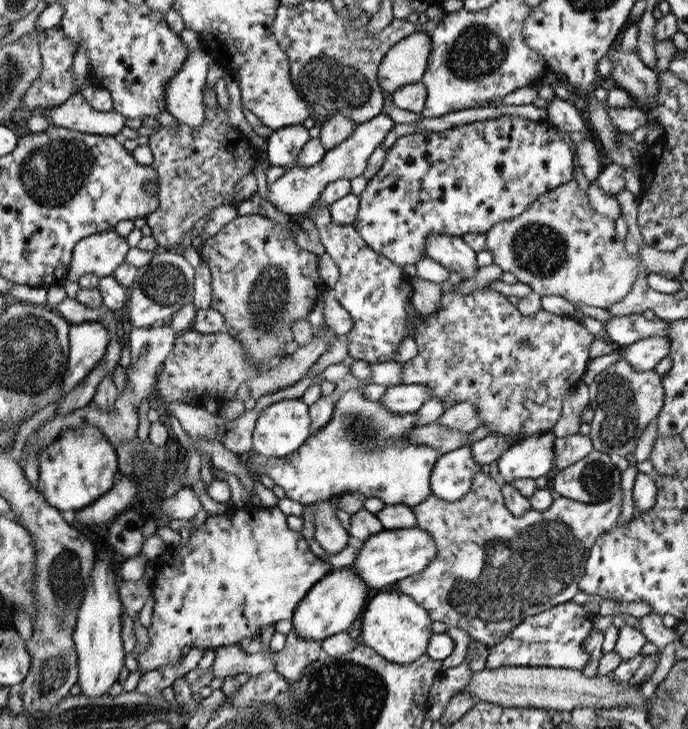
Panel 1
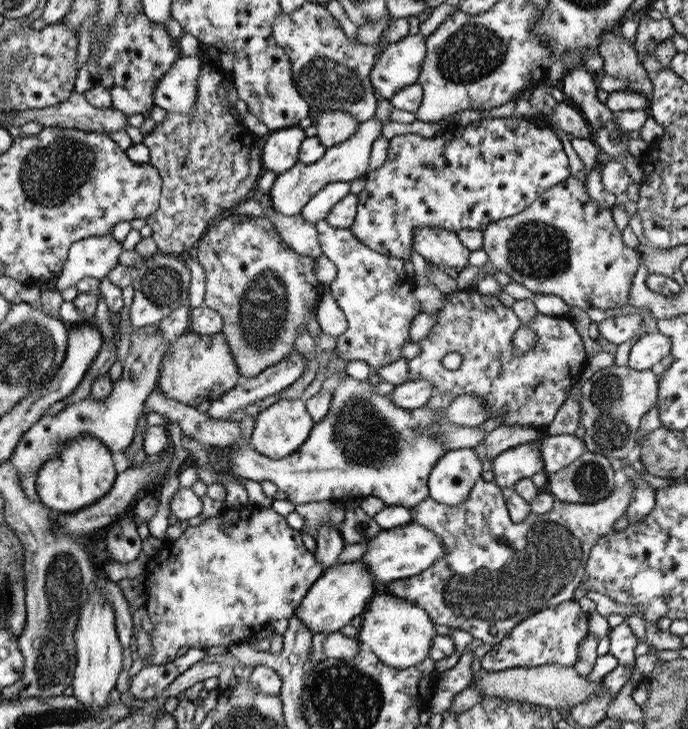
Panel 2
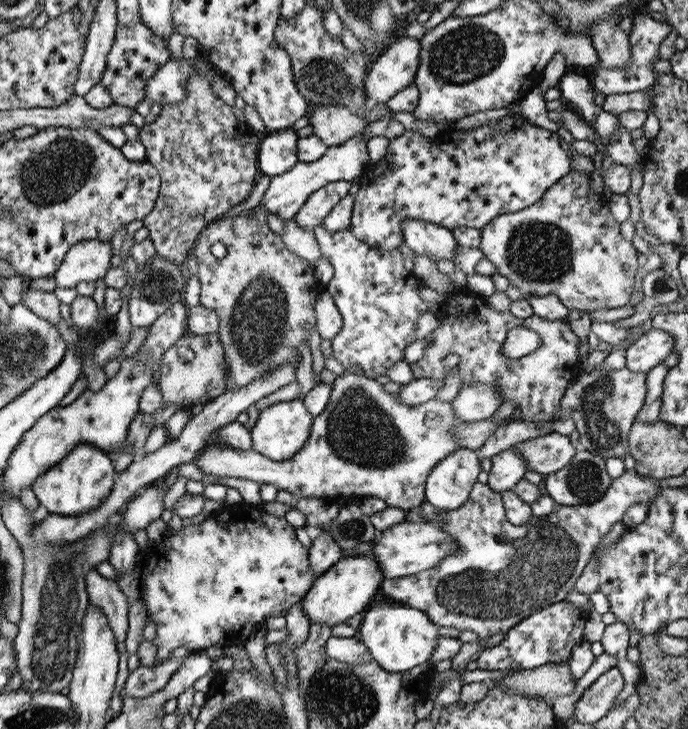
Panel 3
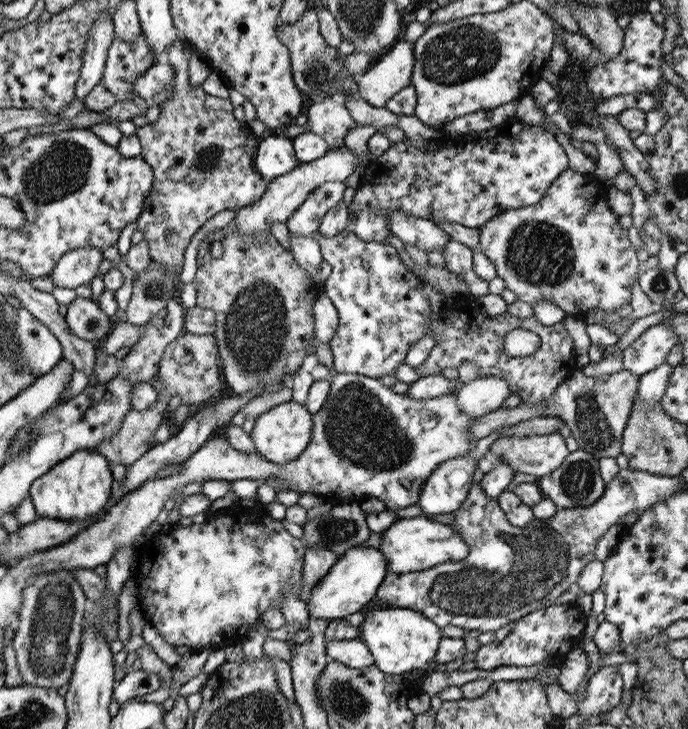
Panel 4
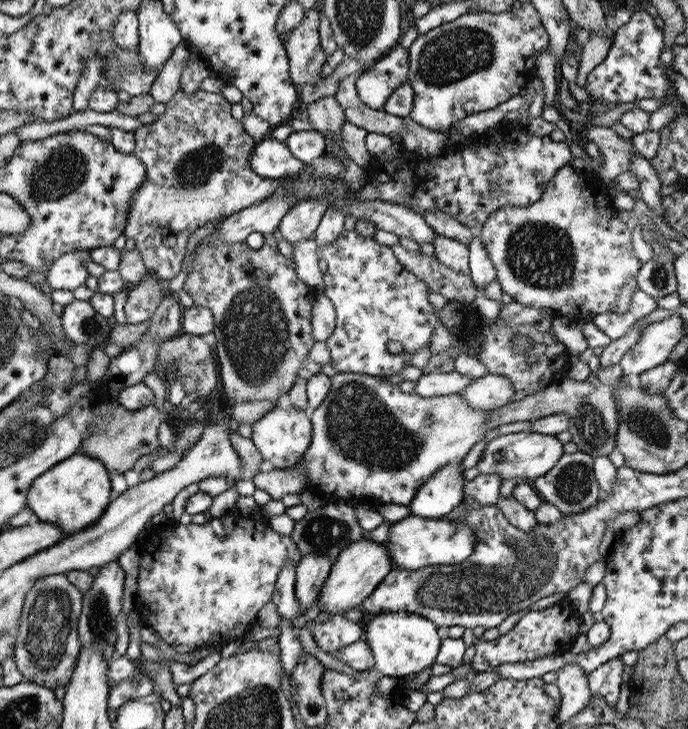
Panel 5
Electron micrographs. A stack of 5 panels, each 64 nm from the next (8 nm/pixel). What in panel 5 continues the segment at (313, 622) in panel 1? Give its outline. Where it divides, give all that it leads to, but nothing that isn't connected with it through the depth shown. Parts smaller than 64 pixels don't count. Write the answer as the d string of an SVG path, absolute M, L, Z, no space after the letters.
M367 536L361 540L355 540L349 546L341 548L337 560L329 570L329 576L325 578L325 584L321 586L321 592L315 604L319 604L321 612L329 612L331 616L343 614L349 608L355 608L363 600L367 600L367 596L375 592L375 586L381 584L381 580L391 572L391 568L393 568L393 560L383 544L371 542Z

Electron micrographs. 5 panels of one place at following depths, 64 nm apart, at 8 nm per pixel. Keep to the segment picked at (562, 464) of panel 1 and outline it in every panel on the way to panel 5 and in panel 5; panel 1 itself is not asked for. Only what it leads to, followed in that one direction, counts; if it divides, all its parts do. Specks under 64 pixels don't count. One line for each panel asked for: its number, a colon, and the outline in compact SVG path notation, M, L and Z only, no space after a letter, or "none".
2: M543 434L543 440L537 442L537 450L541 454L545 474L555 474L557 470L577 460L583 452L587 452L583 440L575 436L549 436L549 434Z
3: M553 432L535 440L519 442L511 446L511 450L519 452L521 458L527 460L529 472L537 472L541 476L549 476L561 470L575 456L569 436L559 436Z
4: M547 434L547 436L511 436L511 438L503 438L503 440L493 442L489 452L483 458L479 458L477 468L483 474L487 474L489 470L493 470L497 466L499 460L503 460L503 462L507 462L515 470L515 474L523 472L523 474L531 474L535 478L541 478L541 476L551 474L555 468L559 468L565 462L565 456L569 456L569 452L567 452L565 440L559 434Z
5: M517 432L517 434L503 434L491 438L483 448L481 458L475 462L475 468L479 470L479 474L497 474L503 480L525 476L531 482L547 474L561 456L563 456L563 446L555 436Z

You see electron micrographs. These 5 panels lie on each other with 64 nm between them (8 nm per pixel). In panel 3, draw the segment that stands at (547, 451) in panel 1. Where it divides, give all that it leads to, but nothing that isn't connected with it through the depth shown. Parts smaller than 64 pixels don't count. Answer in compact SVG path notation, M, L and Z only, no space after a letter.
M515 450L499 452L491 458L491 470L487 476L487 486L493 492L501 494L505 490L511 490L527 470L529 470L527 460L521 458L519 452L515 452Z

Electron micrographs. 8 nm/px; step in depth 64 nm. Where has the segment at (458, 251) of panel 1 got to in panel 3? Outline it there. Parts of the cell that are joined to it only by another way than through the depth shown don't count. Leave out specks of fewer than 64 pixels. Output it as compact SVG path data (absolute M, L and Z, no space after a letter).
M403 220L401 238L413 254L421 254L431 260L455 260L457 242L447 228L439 228L423 220Z

